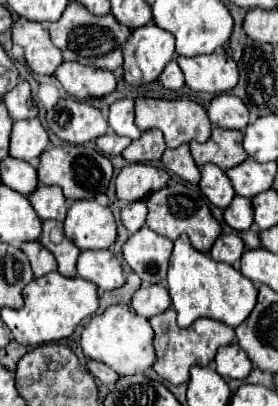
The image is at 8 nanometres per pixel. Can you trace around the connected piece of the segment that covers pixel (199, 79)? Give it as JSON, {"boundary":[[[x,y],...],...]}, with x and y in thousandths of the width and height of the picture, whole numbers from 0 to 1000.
{"boundary":[[[809,123],[694,143],[637,138],[637,158],[665,182],[665,207],[701,227],[824,227],[860,197],[853,158],[809,133]]]}

